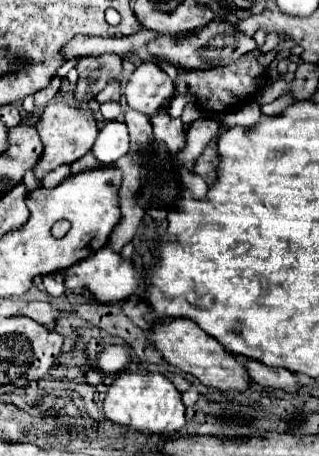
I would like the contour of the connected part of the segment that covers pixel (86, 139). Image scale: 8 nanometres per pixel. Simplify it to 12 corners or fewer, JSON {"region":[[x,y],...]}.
{"region":[[50,103],[36,129],[44,155],[33,169],[70,165],[98,135],[88,109]]}

